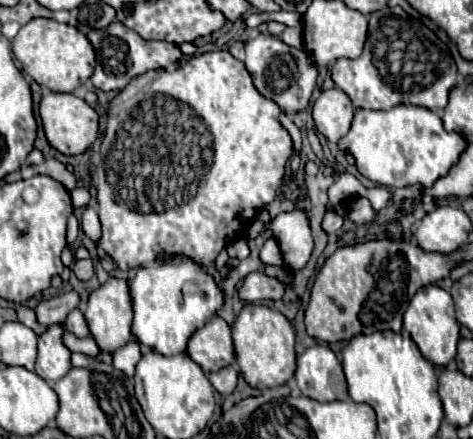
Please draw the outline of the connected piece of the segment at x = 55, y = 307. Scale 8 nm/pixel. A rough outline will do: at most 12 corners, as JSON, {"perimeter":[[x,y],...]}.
{"perimeter":[[69,290],[37,306],[45,326],[63,324],[79,308],[79,294]]}

